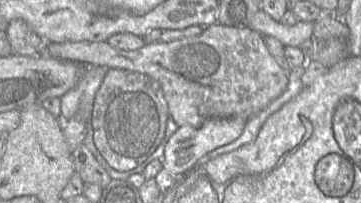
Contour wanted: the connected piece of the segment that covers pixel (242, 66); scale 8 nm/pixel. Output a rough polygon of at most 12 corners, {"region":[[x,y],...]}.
{"region":[[248,26],[116,49],[45,42],[60,60],[154,78],[179,127],[248,120],[288,73]]}

